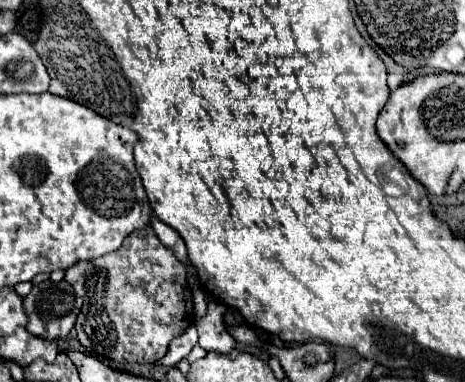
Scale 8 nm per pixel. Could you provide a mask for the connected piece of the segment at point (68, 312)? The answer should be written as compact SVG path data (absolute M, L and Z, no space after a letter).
M44 281L42 285L34 285L32 291L24 297L24 309L28 315L28 331L36 337L44 337L52 341L66 339L66 335L74 327L80 307L82 307L82 299L74 293L74 289L66 281L60 281L60 283Z

